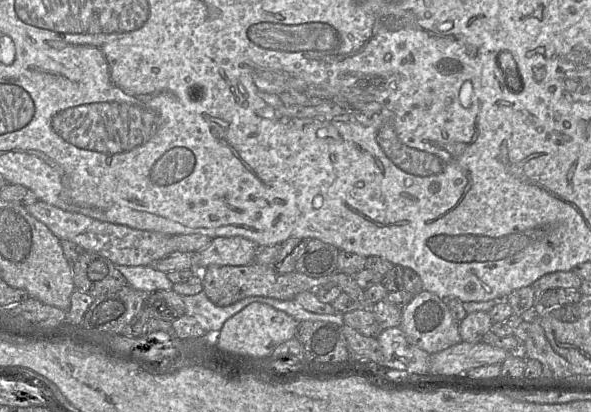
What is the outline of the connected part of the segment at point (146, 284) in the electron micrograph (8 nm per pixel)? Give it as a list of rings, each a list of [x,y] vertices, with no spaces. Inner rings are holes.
[[[119,266],[117,269],[126,278],[131,287],[152,293],[157,290],[173,290],[173,283],[167,273],[152,266]]]

